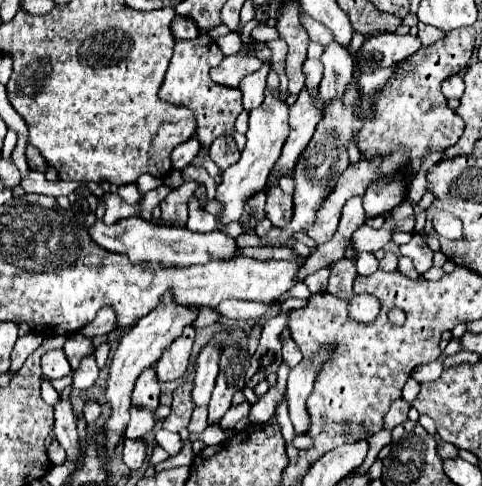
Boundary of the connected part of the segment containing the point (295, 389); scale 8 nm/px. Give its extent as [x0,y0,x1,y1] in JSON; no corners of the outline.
[287,351,329,435]

